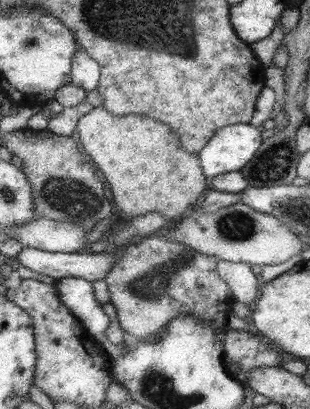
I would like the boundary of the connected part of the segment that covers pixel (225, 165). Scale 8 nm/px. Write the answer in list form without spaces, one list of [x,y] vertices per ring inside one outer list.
[[[249,124],[228,125],[197,155],[206,177],[212,179],[228,172],[240,172],[260,151],[260,145],[263,145],[260,128]]]

